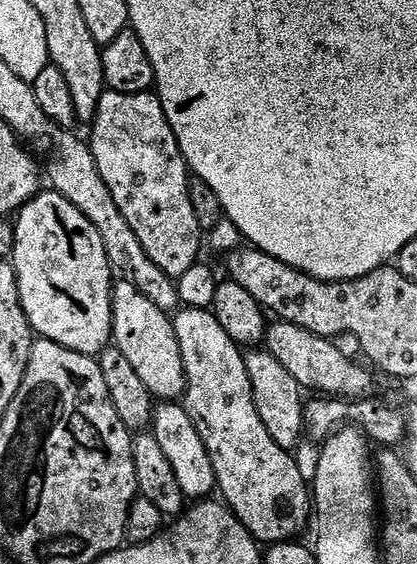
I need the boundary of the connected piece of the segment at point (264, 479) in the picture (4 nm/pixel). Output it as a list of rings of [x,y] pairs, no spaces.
[[[183,308],[174,315],[177,340],[181,344],[181,356],[187,373],[187,392],[182,405],[189,412],[201,440],[213,460],[215,484],[222,501],[235,519],[249,531],[252,538],[260,544],[292,541],[303,530],[303,525],[313,514],[313,494],[309,483],[301,476],[294,457],[288,451],[277,448],[273,436],[265,432],[261,416],[253,404],[253,392],[249,384],[249,372],[245,372],[245,354],[237,343],[217,324],[210,309],[193,310]]]

